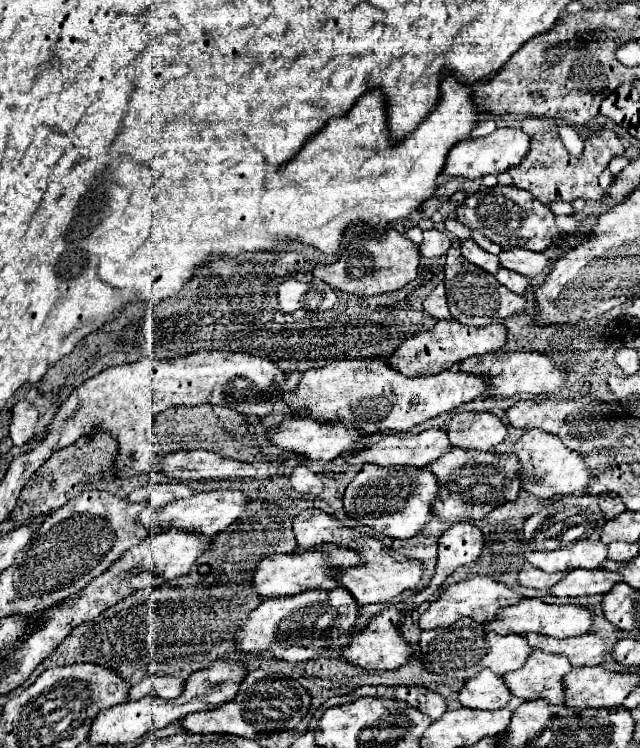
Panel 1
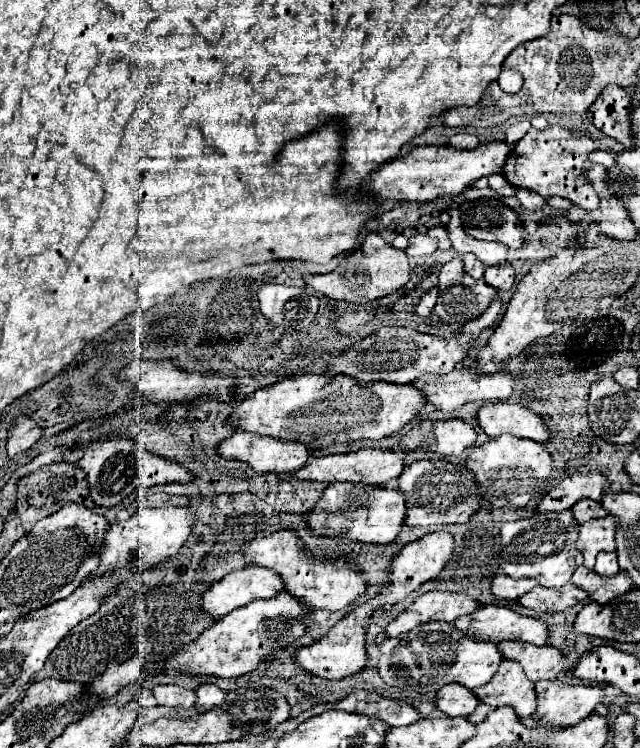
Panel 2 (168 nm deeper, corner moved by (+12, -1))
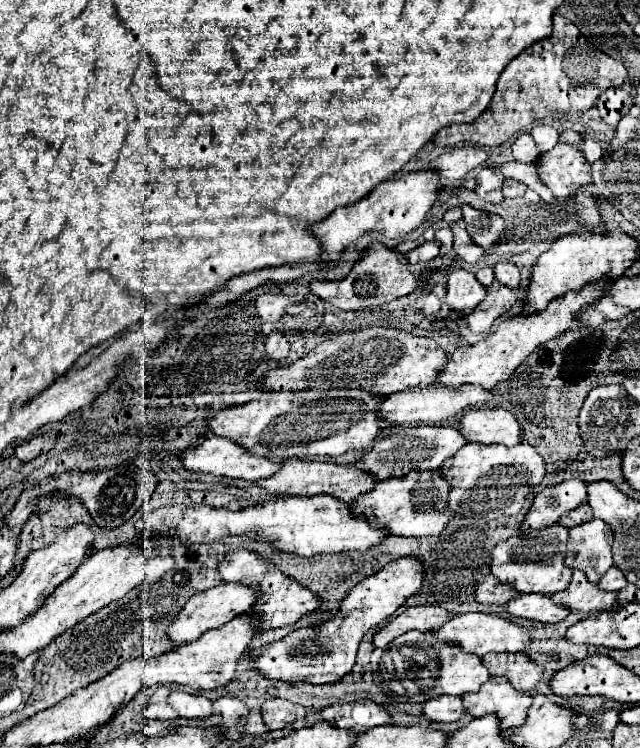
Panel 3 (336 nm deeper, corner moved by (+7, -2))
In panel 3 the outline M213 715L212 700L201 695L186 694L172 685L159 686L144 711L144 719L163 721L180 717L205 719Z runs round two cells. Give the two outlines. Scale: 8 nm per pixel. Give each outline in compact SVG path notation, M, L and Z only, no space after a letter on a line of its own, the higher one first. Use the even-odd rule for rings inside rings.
M161 685L148 700L144 711L144 719L148 720L174 720L180 718L179 713L168 702L168 697L174 691L172 685Z
M174 689L168 697L168 702L181 718L205 719L214 715L212 700L201 695L186 694Z

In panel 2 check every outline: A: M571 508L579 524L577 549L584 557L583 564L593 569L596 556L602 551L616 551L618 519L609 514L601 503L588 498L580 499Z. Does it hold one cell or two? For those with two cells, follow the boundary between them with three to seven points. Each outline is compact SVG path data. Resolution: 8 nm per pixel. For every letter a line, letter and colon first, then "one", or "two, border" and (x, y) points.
A: two, border (608, 513), (602, 518), (587, 520), (579, 524)

